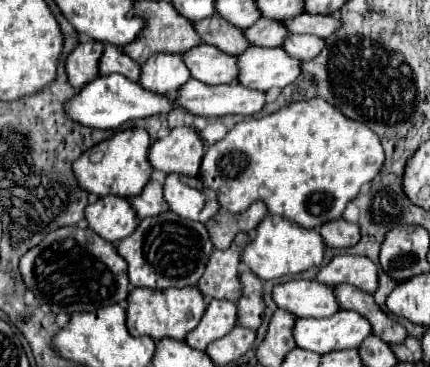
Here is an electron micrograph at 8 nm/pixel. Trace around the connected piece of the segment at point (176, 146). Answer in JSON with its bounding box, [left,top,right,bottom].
[150,127,204,177]

